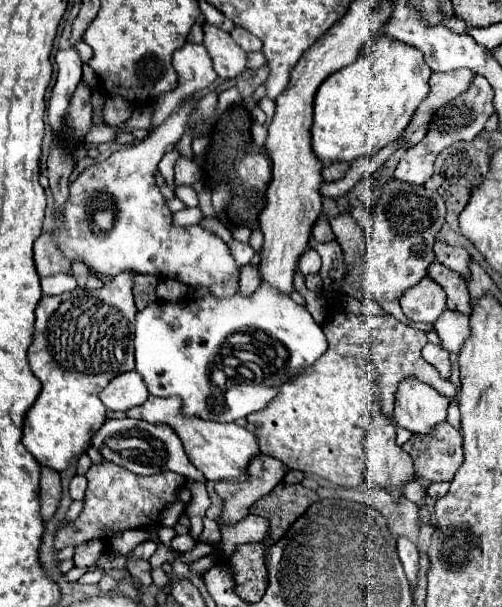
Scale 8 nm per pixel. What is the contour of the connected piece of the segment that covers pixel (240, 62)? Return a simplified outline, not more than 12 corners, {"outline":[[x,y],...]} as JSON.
{"outline":[[203,25],[213,69],[233,79],[247,69],[247,53],[233,37]]}

